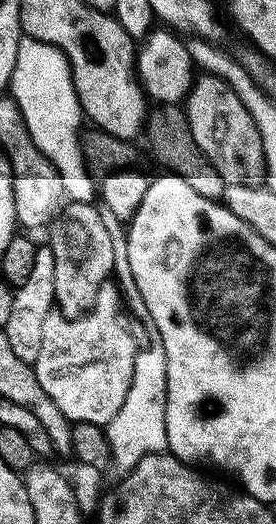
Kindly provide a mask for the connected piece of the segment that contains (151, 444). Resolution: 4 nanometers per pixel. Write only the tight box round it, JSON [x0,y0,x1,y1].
[104,344,169,472]

